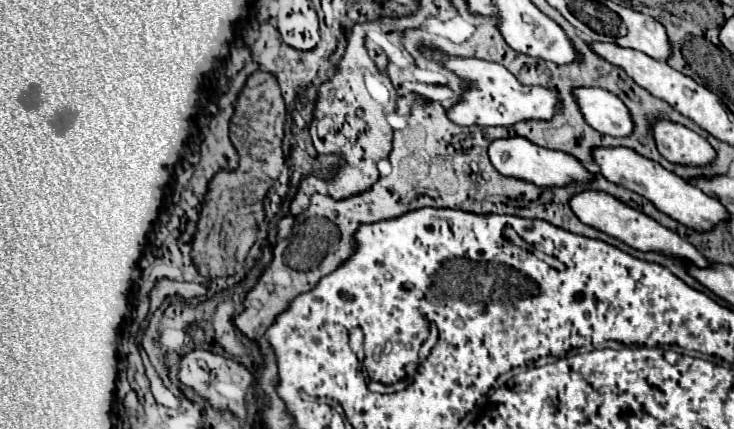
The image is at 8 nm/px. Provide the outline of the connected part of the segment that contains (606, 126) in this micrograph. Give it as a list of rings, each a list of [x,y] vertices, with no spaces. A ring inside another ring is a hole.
[[[576,88],[576,96],[586,122],[594,130],[610,136],[632,134],[634,122],[630,110],[616,94],[602,88]]]

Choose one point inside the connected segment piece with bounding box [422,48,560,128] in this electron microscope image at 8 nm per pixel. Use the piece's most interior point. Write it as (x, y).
(496, 98)

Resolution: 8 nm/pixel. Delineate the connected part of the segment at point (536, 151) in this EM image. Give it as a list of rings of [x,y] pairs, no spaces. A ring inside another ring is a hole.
[[[506,138],[506,140],[494,140],[488,148],[490,160],[494,164],[494,168],[508,178],[516,178],[516,180],[524,180],[530,182],[534,186],[544,186],[544,188],[562,188],[568,186],[572,182],[592,182],[594,174],[574,156],[564,154],[564,152],[554,152],[542,146],[536,146],[532,142],[528,142],[526,138]]]

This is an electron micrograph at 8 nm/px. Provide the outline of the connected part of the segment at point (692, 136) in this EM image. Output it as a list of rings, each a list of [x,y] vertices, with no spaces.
[[[660,120],[652,132],[660,154],[672,164],[710,166],[716,158],[716,150],[710,142],[686,126]]]

